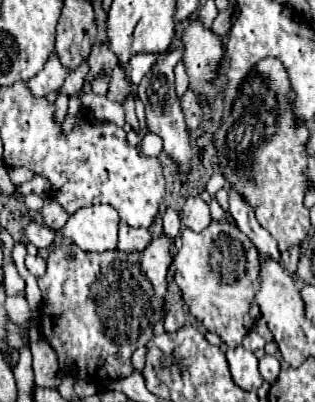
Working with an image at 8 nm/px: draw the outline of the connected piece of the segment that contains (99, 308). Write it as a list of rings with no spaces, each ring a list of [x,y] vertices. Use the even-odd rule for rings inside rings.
[[[165,235],[151,241],[143,253],[123,253],[123,251],[103,251],[103,253],[85,253],[75,243],[57,243],[53,245],[47,257],[47,271],[41,275],[39,289],[43,293],[43,303],[39,307],[39,331],[43,339],[57,353],[59,367],[69,367],[75,371],[77,379],[83,379],[93,385],[105,385],[115,379],[127,377],[133,373],[131,355],[137,347],[153,339],[153,327],[161,321],[163,297],[167,293],[167,267],[171,263],[169,241]],[[147,325],[147,341],[139,341],[143,327]]]

